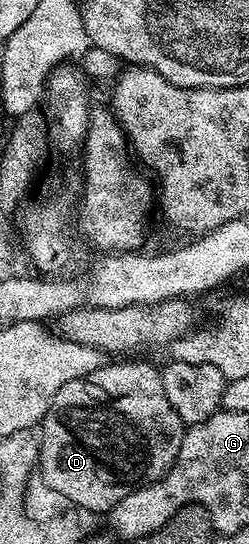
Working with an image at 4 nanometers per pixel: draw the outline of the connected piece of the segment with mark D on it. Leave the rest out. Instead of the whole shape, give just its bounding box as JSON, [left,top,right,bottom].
[39,361,187,513]

